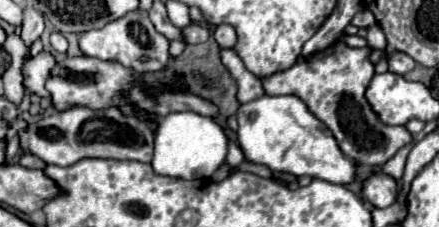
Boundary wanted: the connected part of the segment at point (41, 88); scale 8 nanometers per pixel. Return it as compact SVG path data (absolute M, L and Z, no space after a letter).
M47 51L39 53L35 59L25 61L23 67L23 75L25 75L25 87L41 97L47 97L49 93L45 91L45 81L49 77L49 69L55 65L53 55L49 55Z

